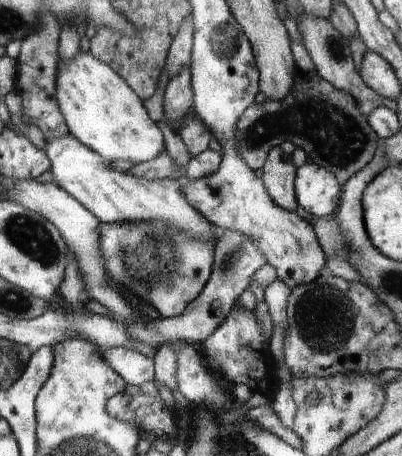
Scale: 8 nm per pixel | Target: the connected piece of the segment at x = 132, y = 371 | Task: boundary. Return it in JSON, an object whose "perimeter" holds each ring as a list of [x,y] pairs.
{"perimeter":[[[107,347],[102,350],[104,360],[111,365],[126,384],[141,386],[154,381],[154,360],[129,347]]]}

